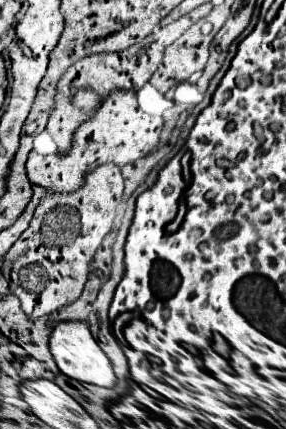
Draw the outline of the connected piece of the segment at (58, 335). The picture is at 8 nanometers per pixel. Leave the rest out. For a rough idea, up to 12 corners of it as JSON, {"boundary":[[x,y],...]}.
{"boundary":[[59,322],[49,346],[65,376],[115,386],[87,322]]}

